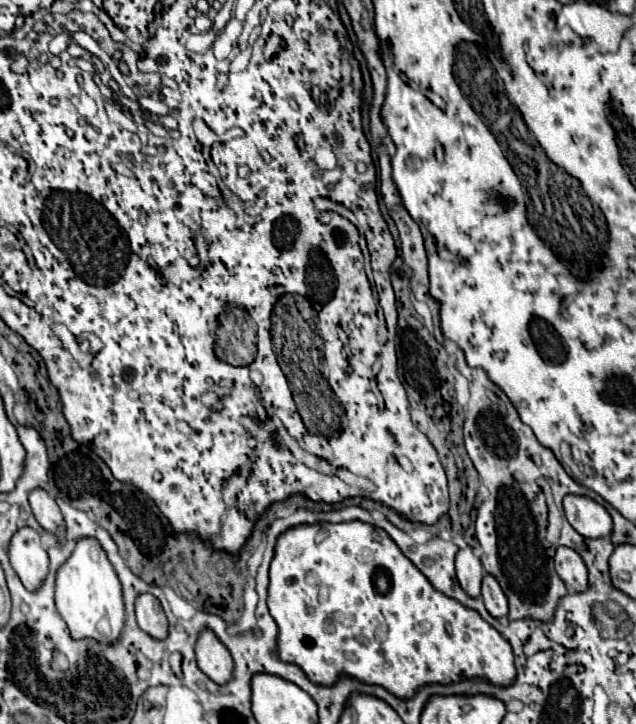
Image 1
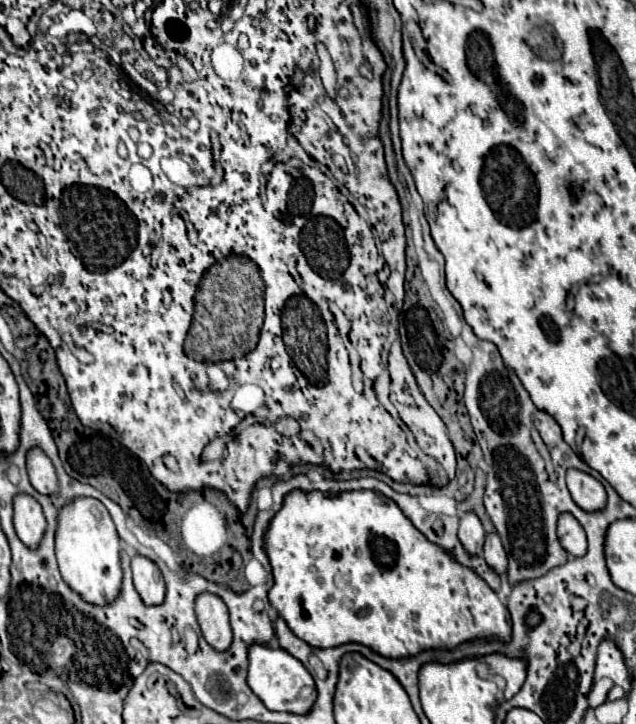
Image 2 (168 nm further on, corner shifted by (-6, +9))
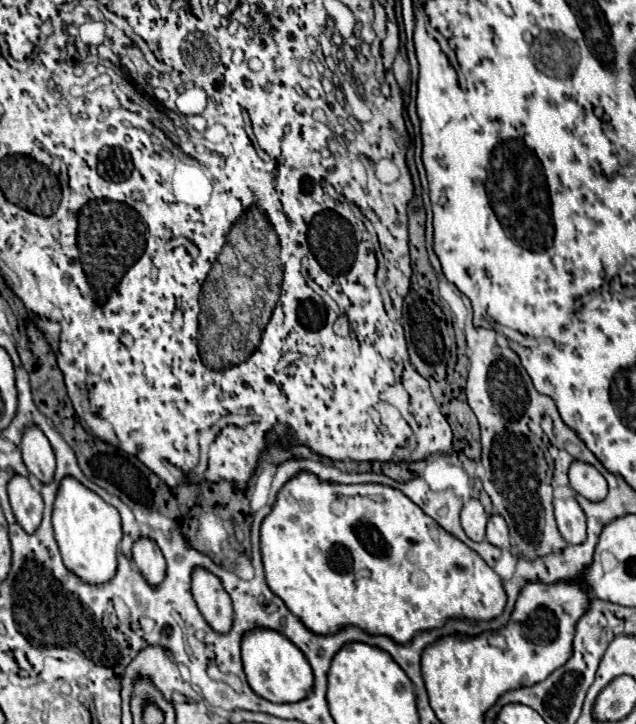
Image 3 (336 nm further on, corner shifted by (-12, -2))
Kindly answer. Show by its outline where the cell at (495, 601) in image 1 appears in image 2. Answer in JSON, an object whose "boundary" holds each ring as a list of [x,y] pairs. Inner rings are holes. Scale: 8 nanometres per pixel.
{"boundary":[[[488,534],[486,536],[486,542],[484,542],[484,560],[486,560],[486,564],[498,576],[506,576],[508,562],[506,562],[506,552],[502,548],[502,542],[500,542],[498,534]]]}

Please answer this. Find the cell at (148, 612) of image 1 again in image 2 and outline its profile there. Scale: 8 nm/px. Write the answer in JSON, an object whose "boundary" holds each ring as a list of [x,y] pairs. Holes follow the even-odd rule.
{"boundary":[[[134,556],[132,558],[132,574],[134,574],[134,586],[146,606],[162,604],[166,596],[166,586],[162,572],[154,562],[150,562],[144,556]]]}

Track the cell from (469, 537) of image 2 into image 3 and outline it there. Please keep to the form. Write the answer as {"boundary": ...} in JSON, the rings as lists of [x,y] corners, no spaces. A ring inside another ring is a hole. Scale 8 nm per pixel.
{"boundary":[[[468,499],[464,505],[462,505],[462,511],[460,511],[460,521],[462,521],[462,527],[466,531],[466,535],[474,541],[482,541],[486,537],[486,523],[488,523],[488,515],[484,513],[484,507],[478,499]]]}

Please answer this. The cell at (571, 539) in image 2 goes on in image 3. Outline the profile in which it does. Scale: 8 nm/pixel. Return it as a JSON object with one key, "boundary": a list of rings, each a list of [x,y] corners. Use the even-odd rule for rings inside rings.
{"boundary":[[[574,495],[568,499],[554,499],[554,517],[568,543],[582,543],[586,539],[586,515]]]}

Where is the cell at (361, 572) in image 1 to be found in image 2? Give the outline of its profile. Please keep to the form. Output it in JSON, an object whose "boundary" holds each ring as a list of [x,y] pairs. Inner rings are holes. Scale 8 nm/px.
{"boundary":[[[356,490],[356,492],[342,492],[342,494],[324,494],[324,492],[290,492],[284,498],[282,510],[272,518],[268,532],[264,536],[264,548],[272,564],[272,576],[274,576],[274,586],[268,592],[270,604],[278,610],[280,618],[288,624],[288,628],[306,644],[312,648],[338,648],[342,644],[362,644],[372,648],[372,652],[398,660],[398,658],[414,658],[424,650],[454,650],[462,642],[472,642],[472,640],[500,640],[508,644],[512,640],[512,620],[506,610],[506,606],[498,600],[498,596],[488,588],[488,584],[478,578],[472,570],[460,566],[448,552],[438,548],[436,544],[428,542],[414,526],[412,522],[402,514],[402,510],[388,498],[384,498],[378,492],[368,492],[368,490]]]}

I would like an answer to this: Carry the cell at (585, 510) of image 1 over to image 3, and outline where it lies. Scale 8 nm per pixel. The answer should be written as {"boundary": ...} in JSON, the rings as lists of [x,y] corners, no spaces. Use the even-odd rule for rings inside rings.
{"boundary":[[[572,461],[568,475],[570,475],[570,485],[576,493],[580,493],[592,501],[600,501],[606,497],[606,493],[608,493],[606,479],[590,463]]]}

